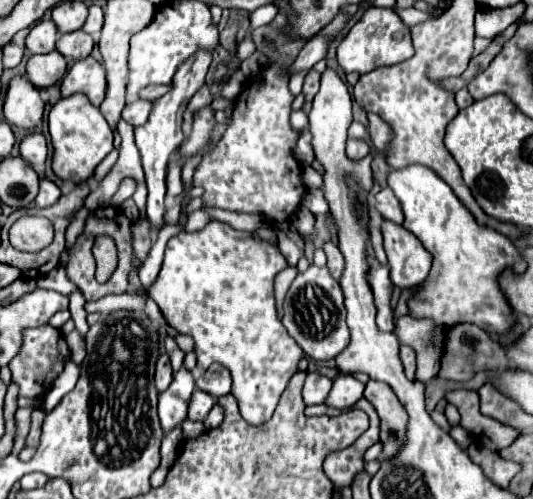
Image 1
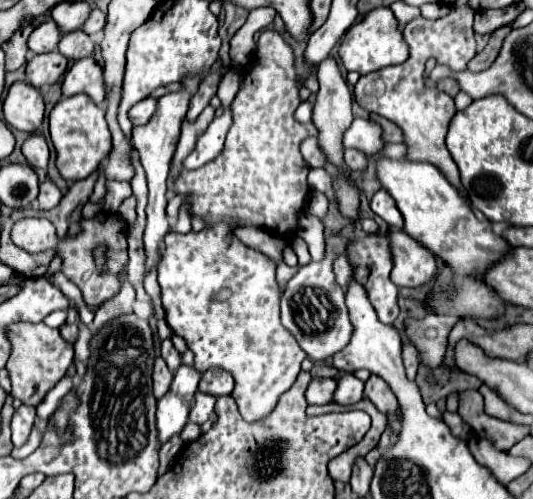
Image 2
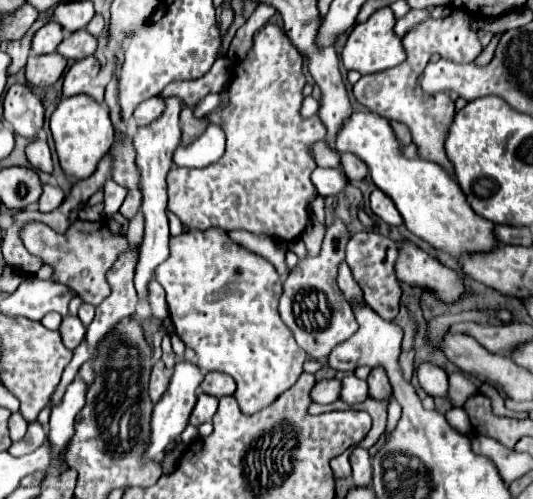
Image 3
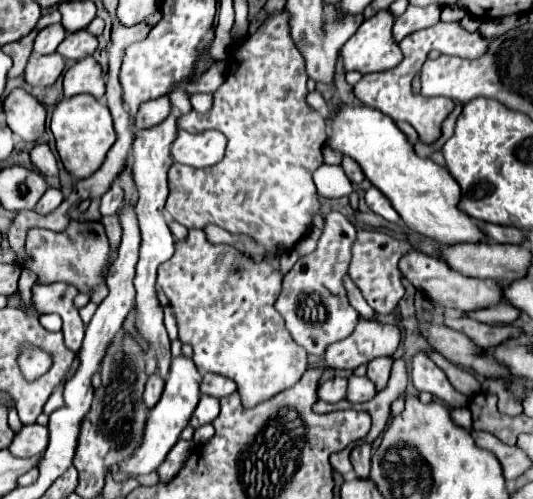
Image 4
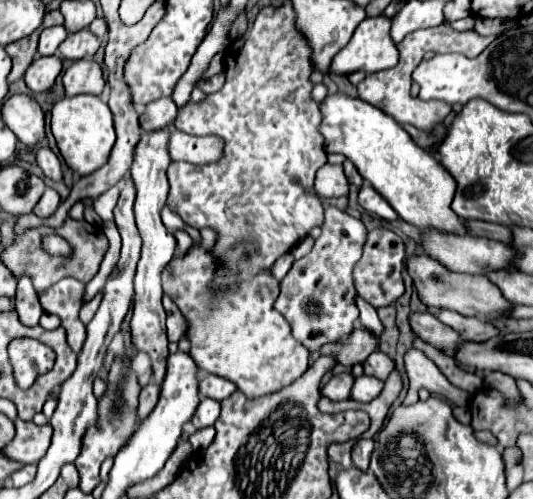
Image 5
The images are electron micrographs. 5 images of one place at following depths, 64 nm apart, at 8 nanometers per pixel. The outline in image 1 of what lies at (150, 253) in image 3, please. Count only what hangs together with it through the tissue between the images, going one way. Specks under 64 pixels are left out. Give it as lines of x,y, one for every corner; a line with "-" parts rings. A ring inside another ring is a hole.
200,52
200,56
192,56
192,60
188,60
188,64
180,66
180,72
176,72
176,80
172,82
174,88
164,94
162,98
154,100
154,108
152,108
152,116
148,116
148,122
138,126
136,132
136,146
140,150
142,156
142,166
146,172
146,186
148,186
148,202
146,202
146,212
148,212
148,220
150,220
150,232
158,234
164,228
164,196
166,196
166,172
168,172
168,160
172,156
172,152
182,144
184,134
182,134
182,116
184,110
190,102
190,98
204,86
204,78
210,66
210,56
208,52

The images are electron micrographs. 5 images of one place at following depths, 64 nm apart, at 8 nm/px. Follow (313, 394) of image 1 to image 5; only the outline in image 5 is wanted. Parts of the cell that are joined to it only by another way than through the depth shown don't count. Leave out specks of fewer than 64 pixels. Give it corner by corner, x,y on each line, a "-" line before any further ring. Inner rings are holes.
342,372
342,374
334,374
330,378
330,382
322,388
322,394
328,396
330,400
348,400
352,394
352,386
354,386
354,376
350,372

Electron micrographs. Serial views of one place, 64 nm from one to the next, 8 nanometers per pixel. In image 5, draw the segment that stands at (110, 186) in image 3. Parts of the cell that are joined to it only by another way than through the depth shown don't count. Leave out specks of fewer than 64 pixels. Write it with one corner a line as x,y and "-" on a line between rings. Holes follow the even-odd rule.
112,186
108,192
104,192
96,202
96,212
106,214
106,222
112,222
112,210
116,206
116,186

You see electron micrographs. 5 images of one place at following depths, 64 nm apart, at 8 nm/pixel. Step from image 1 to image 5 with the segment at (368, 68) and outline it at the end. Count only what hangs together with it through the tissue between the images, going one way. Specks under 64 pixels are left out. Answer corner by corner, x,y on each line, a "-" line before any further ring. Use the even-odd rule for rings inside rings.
376,16
376,18
366,18
364,22
358,24
350,42
332,58
330,72
352,74
356,70
362,70
362,72
370,74
370,72
380,72
380,70
392,68
396,62
398,62
398,48
390,38
390,20
384,16

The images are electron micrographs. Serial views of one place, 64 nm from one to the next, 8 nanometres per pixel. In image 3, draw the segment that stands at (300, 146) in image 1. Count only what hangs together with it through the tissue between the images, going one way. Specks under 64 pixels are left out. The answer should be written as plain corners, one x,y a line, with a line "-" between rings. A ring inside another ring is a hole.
324,140
316,142
312,146
312,152
314,152
314,158
316,158
318,166
334,166
334,168
340,166
340,154
334,148
330,148

